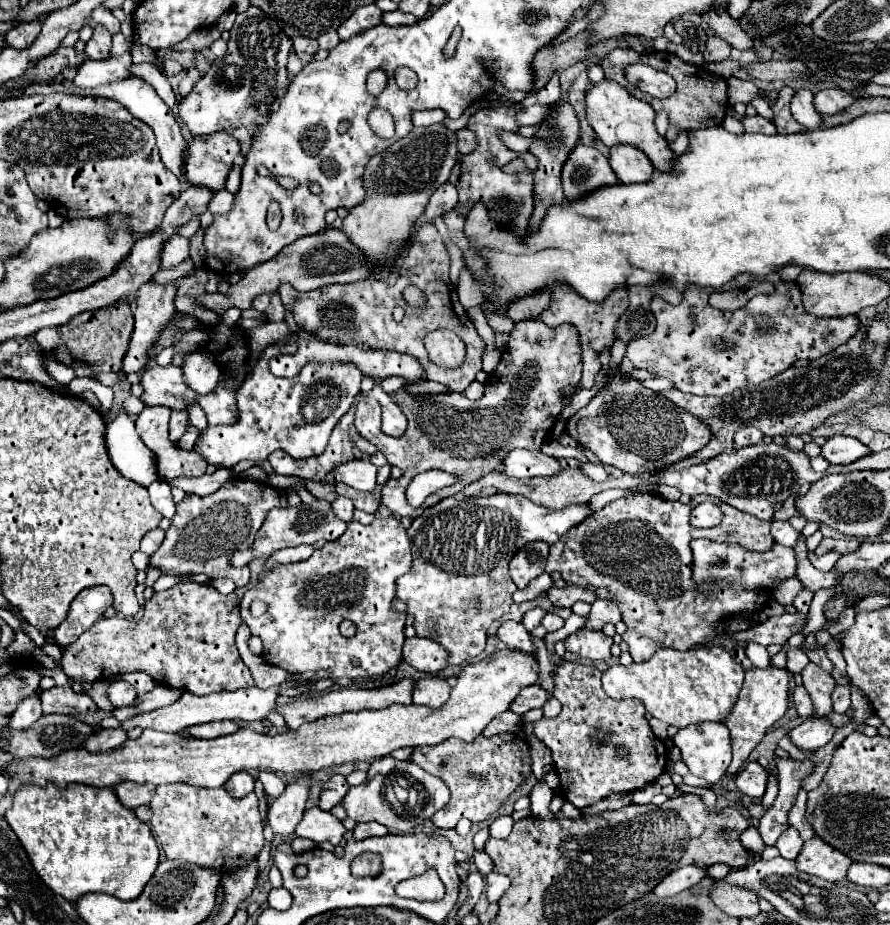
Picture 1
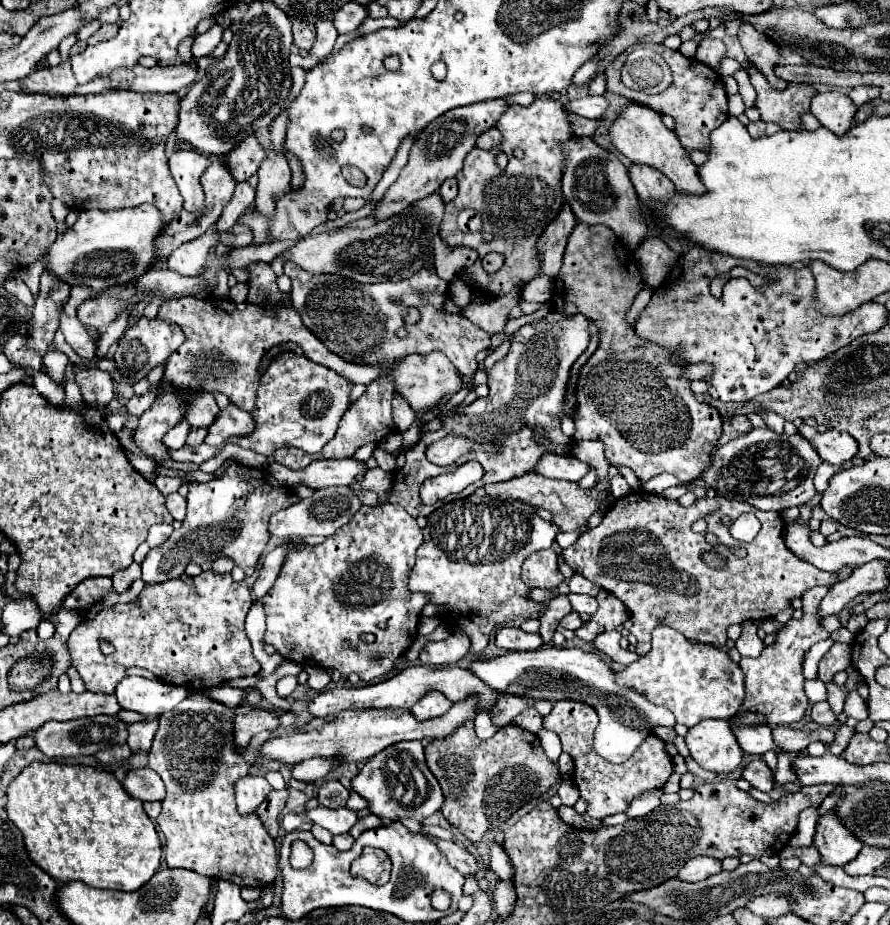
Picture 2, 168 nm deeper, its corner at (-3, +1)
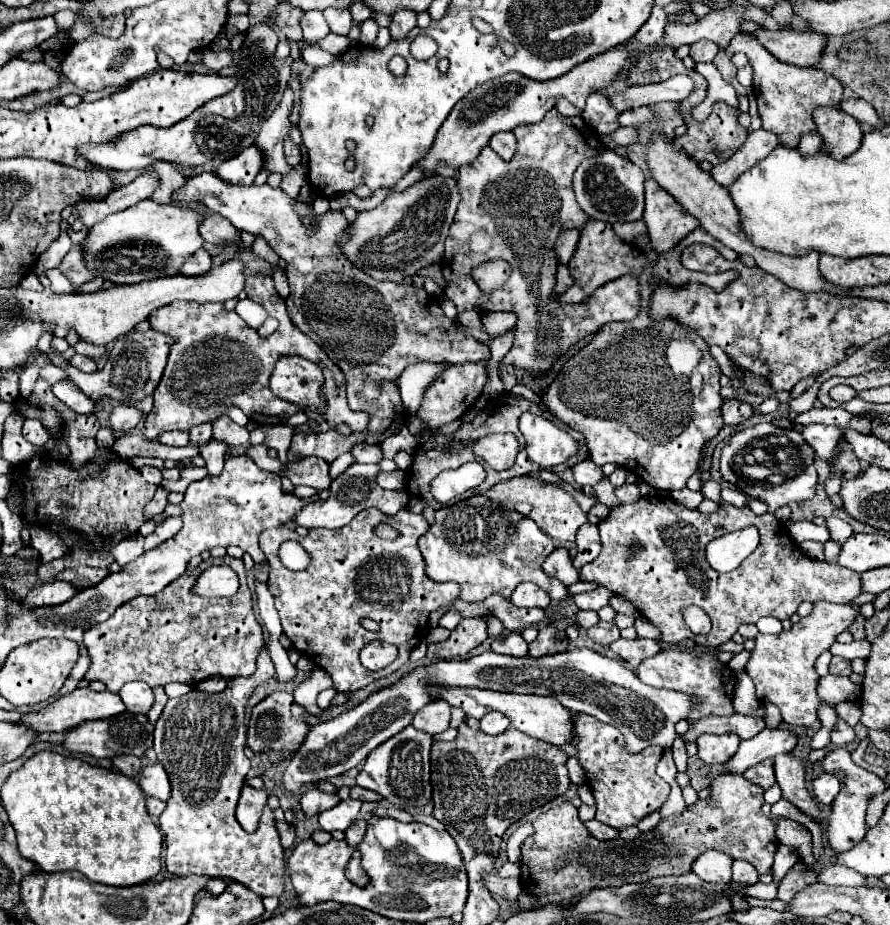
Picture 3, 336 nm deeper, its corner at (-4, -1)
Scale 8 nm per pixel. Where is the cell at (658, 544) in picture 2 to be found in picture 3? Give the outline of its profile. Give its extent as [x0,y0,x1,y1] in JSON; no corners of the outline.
[580,496,862,650]

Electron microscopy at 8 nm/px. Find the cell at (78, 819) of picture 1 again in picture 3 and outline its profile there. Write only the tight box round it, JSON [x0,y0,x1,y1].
[2,752,162,886]

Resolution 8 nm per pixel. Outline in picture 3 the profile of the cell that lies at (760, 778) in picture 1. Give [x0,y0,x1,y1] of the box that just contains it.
[742,760,776,790]

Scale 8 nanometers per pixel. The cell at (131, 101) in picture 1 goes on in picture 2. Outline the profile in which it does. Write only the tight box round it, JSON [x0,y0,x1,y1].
[169,150,209,212]

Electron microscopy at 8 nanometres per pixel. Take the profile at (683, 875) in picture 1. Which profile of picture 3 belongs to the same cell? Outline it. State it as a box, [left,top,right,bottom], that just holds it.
[692,850,732,882]

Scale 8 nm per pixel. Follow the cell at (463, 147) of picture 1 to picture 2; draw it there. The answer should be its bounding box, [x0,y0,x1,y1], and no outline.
[477,128,503,150]

